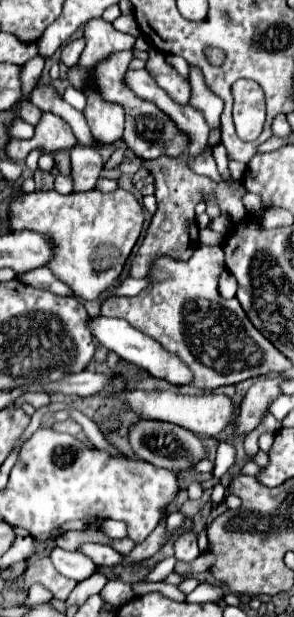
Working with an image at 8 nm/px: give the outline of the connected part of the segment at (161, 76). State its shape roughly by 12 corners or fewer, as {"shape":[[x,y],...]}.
{"shape":[[156,47],[146,71],[178,105],[190,99],[190,83],[170,67]]}

